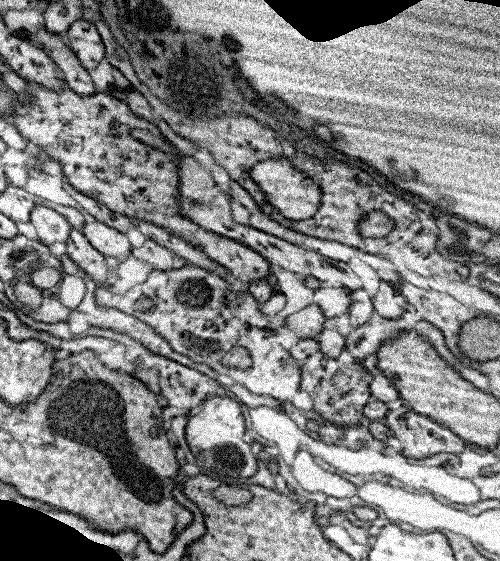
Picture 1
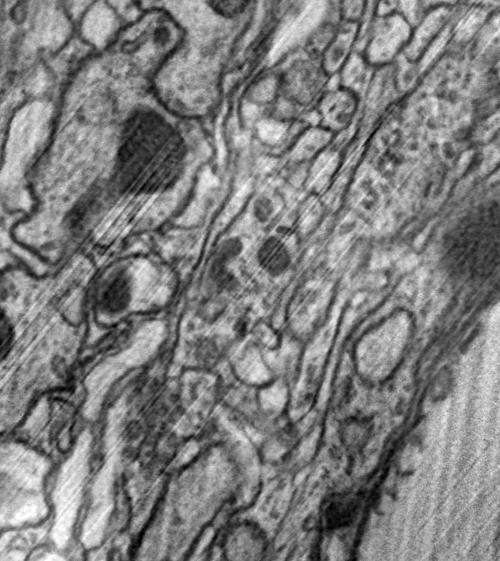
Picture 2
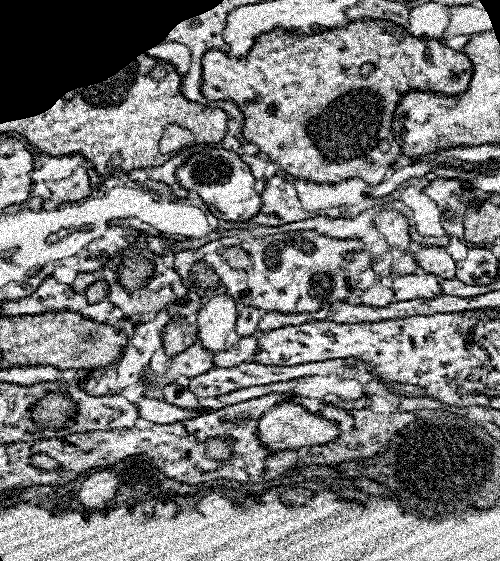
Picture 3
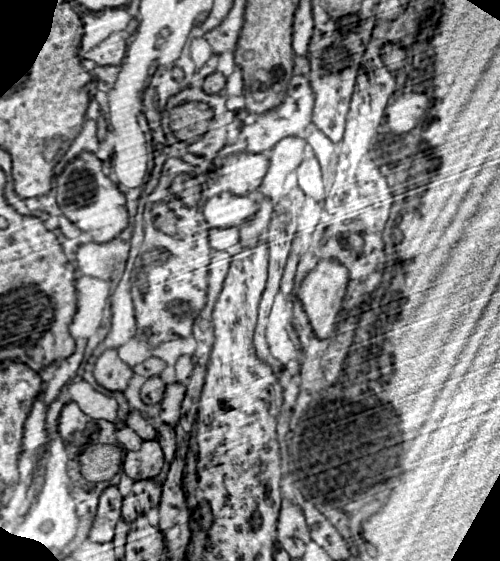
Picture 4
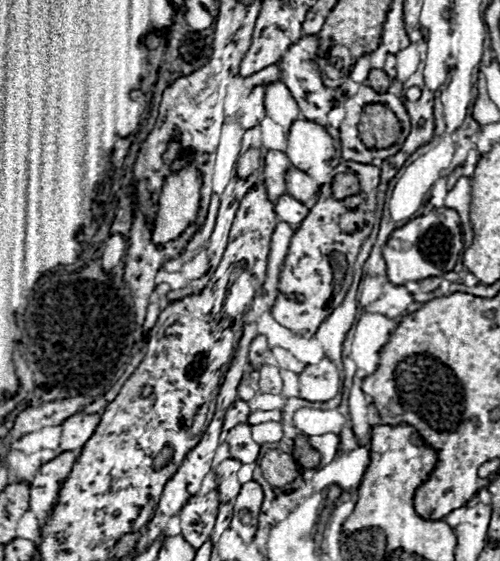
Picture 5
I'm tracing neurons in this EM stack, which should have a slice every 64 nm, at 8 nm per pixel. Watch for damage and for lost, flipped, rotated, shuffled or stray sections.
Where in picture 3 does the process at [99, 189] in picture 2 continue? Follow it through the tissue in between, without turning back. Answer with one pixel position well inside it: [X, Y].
[289, 83]

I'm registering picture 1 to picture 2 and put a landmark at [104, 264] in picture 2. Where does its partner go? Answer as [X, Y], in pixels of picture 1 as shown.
[194, 465]

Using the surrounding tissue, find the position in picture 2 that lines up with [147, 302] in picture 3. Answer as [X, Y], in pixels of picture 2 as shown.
[198, 412]

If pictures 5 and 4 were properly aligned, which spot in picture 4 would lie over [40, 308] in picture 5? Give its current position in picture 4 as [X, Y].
[387, 450]

